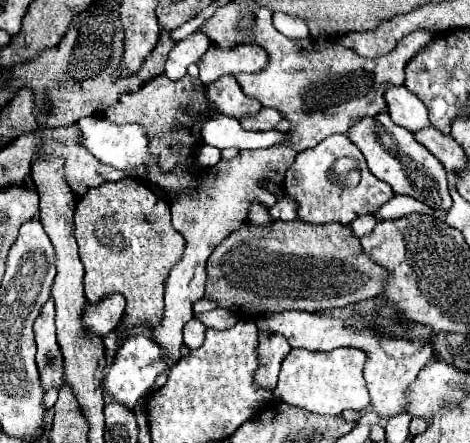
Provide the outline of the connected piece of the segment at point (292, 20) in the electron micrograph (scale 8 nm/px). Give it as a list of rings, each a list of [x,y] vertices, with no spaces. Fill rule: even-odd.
[[[274,13],[274,21],[276,21],[276,29],[286,37],[304,39],[304,37],[310,35],[306,21],[300,19],[300,17],[292,17],[292,15],[286,15],[286,13]]]

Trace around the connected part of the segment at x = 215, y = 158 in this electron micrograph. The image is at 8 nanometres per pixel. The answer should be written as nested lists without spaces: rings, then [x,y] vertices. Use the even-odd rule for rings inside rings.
[[[203,145],[199,149],[197,158],[203,167],[213,167],[220,161],[221,151],[210,145]]]

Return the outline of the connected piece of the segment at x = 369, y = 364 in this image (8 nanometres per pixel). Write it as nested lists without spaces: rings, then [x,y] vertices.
[[[284,311],[284,313],[268,313],[264,317],[254,319],[258,331],[264,333],[280,333],[282,337],[286,337],[286,341],[290,343],[290,347],[298,347],[298,349],[310,349],[310,351],[332,351],[340,345],[354,345],[366,351],[368,361],[364,365],[364,377],[368,383],[368,391],[370,391],[370,399],[372,399],[372,409],[382,415],[382,417],[394,417],[398,413],[404,411],[404,393],[408,389],[408,385],[412,383],[412,379],[418,375],[418,371],[432,361],[434,351],[430,343],[408,343],[404,339],[392,339],[392,345],[388,347],[384,337],[370,329],[370,325],[366,321],[360,319],[346,319],[346,321],[338,321],[334,317],[326,317],[326,315],[318,315],[318,313],[308,313],[308,311]]]

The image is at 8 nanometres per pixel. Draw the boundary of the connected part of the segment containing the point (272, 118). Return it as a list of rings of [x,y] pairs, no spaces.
[[[262,109],[254,117],[244,117],[242,127],[252,129],[252,131],[256,131],[256,129],[258,131],[268,131],[268,129],[274,129],[280,121],[282,121],[282,115],[276,109]]]

